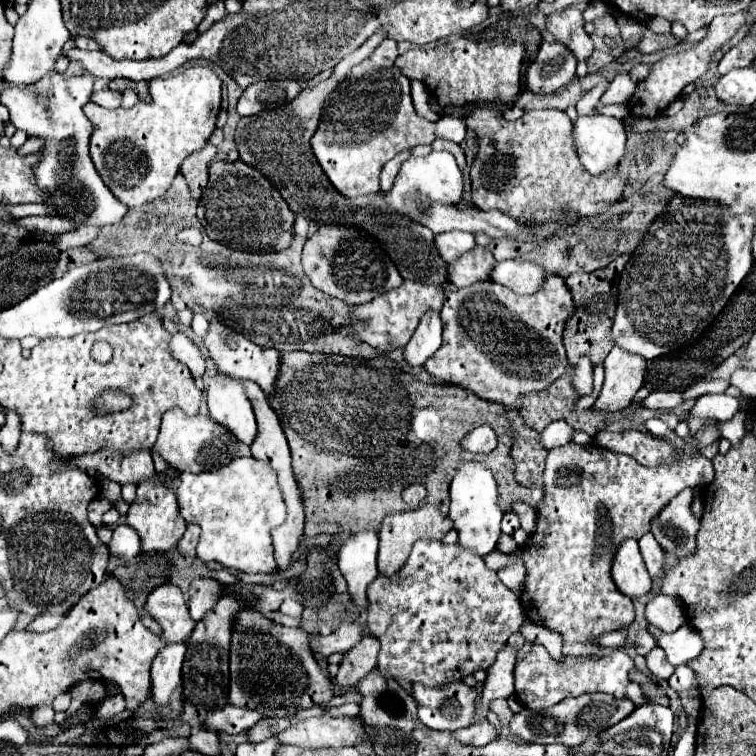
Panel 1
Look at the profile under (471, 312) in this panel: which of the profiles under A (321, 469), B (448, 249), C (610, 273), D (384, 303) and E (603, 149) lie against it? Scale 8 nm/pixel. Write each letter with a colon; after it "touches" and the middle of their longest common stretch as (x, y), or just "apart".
A: touches (475, 394)
B: apart
C: touches (566, 322)
D: touches (443, 299)
E: apart

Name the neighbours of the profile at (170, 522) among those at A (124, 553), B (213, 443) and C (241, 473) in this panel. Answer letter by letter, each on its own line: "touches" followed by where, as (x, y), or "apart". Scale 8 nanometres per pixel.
A: touches (137, 534)
B: touches (175, 468)
C: touches (177, 501)

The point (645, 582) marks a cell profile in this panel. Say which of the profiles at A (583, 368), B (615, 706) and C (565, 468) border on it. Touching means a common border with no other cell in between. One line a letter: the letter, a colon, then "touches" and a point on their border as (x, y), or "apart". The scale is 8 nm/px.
A: apart
B: apart
C: touches (610, 568)

